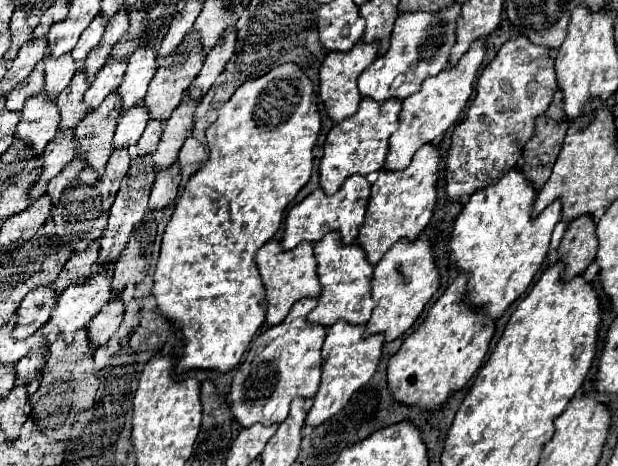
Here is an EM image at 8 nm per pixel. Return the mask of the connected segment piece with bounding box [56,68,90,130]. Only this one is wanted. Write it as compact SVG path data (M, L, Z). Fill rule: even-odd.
M82 68L74 74L72 82L68 84L68 88L56 98L56 104L60 106L62 112L62 122L60 128L74 128L80 118L84 118L84 114L88 112L86 104L84 104L84 92L90 88L90 80L88 76L82 72Z

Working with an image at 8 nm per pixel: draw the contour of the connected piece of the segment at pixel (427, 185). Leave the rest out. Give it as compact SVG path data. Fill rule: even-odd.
M422 146L414 158L412 164L406 170L400 172L386 172L380 170L378 182L372 184L366 218L360 226L358 244L368 256L368 262L376 266L380 258L390 250L392 244L398 240L416 240L420 232L426 228L428 220L432 218L432 210L436 204L436 180L438 180L438 164L440 154L436 146Z

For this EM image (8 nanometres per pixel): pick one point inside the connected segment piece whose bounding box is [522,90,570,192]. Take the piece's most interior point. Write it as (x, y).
(540, 153)

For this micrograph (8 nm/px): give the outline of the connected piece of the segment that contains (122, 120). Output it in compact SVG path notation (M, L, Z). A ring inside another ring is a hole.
M136 104L130 110L126 110L124 114L120 114L118 128L114 134L114 148L126 148L134 156L138 140L144 132L144 126L148 120L150 118L148 118L148 110L144 108L144 104Z

